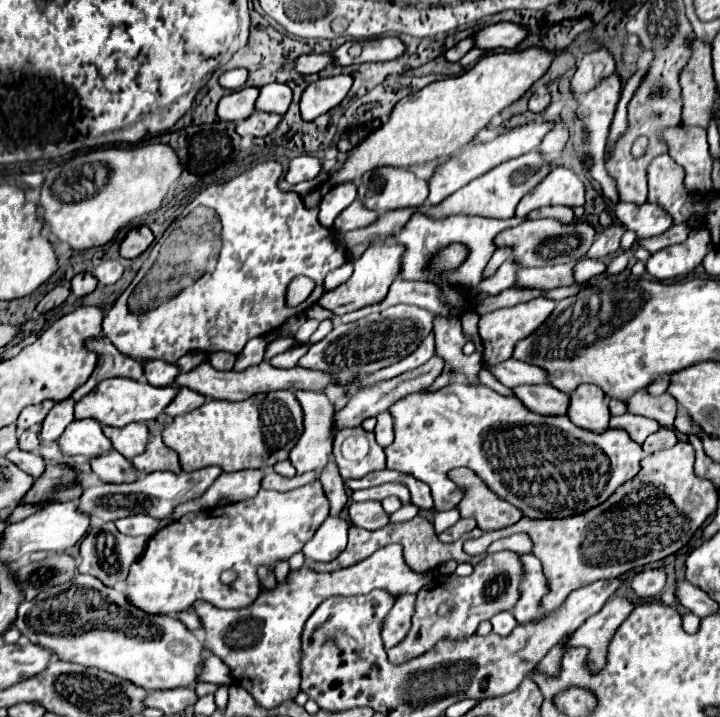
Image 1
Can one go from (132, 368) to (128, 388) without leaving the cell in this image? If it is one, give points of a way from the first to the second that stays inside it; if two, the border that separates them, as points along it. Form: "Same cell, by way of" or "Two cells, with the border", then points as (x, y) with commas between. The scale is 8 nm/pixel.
Two cells, with the border (75, 402), (91, 393), (106, 379), (144, 379)

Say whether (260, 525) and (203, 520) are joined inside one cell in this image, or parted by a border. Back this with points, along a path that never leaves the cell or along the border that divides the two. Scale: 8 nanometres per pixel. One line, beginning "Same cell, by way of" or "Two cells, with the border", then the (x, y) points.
Same cell, by way of (256, 533), (233, 530)

